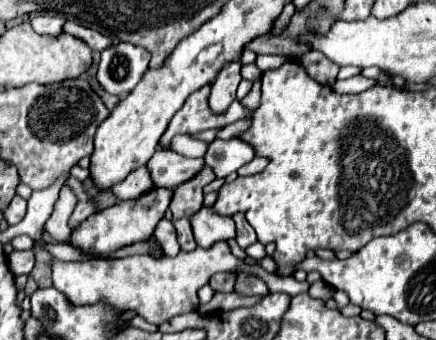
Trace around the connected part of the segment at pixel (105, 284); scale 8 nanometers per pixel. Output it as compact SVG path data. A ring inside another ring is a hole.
M215 242L211 248L195 248L193 252L179 252L175 258L153 258L151 254L135 254L125 258L93 258L85 262L59 262L53 260L53 286L67 294L67 298L77 304L95 304L105 298L109 304L119 310L135 310L147 322L161 324L165 318L187 314L199 308L199 288L209 282L209 278L217 272L227 270L249 270L249 274L257 274L267 282L271 292L285 292L289 296L297 296L299 292L307 292L309 284L299 282L293 276L275 276L265 272L257 264L247 264L245 260L235 258L229 252L227 242Z

